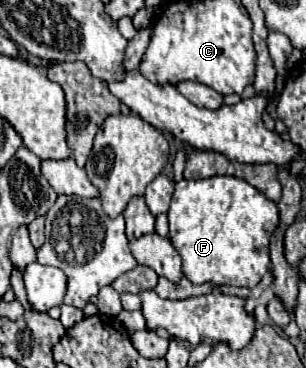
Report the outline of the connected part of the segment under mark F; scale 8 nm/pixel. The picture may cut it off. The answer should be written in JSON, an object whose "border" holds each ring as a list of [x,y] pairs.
{"border":[[[211,176],[211,178],[203,178],[203,180],[181,180],[181,182],[175,184],[175,192],[173,192],[173,198],[171,198],[171,208],[167,212],[167,218],[169,218],[169,240],[173,242],[175,250],[179,252],[179,256],[183,260],[183,274],[185,274],[185,278],[189,278],[189,282],[193,282],[193,284],[209,282],[213,286],[249,286],[251,288],[251,286],[257,286],[259,280],[263,278],[263,274],[267,272],[267,266],[269,266],[269,238],[279,224],[279,210],[271,200],[267,200],[257,188],[253,188],[245,180],[235,178],[235,176]]]}

